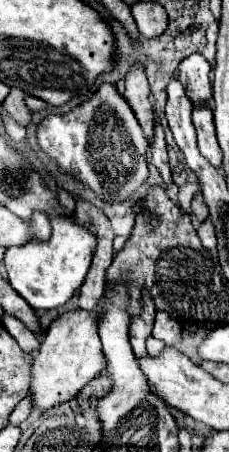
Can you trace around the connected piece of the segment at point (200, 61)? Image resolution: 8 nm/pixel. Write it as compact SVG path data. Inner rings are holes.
M190 54L180 62L178 74L182 84L186 86L186 94L192 104L208 102L212 98L212 82L210 82L210 64L202 54Z

